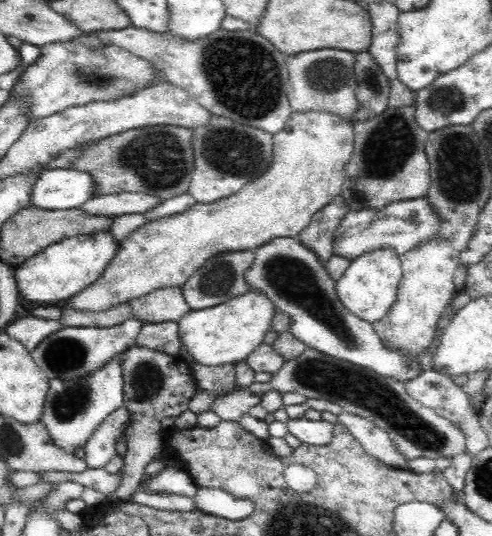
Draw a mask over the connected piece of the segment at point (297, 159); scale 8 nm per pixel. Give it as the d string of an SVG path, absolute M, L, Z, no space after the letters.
M291 112L284 129L273 134L273 162L264 175L244 184L241 190L214 203L196 202L180 215L148 221L127 239L119 242L115 258L108 263L101 277L80 294L56 303L62 311L72 308L76 312L103 312L113 305L129 304L134 299L160 291L161 288L182 288L192 274L222 252L255 251L271 239L297 237L311 223L311 217L327 206L336 195L341 195L345 167L351 158L354 143L352 123L332 112Z

